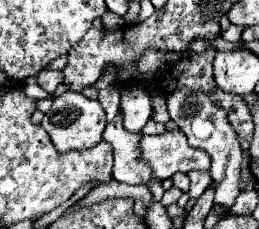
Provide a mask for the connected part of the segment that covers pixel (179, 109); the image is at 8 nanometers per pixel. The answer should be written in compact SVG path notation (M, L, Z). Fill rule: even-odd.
M176 90L168 96L168 114L170 118L180 126L180 130L186 134L188 142L194 148L200 148L210 154L212 158L212 180L216 180L214 188L214 204L232 208L238 194L240 194L240 162L242 162L242 148L238 144L238 136L232 130L230 122L226 120L226 112L210 102L208 96L202 92L190 92L190 90Z

